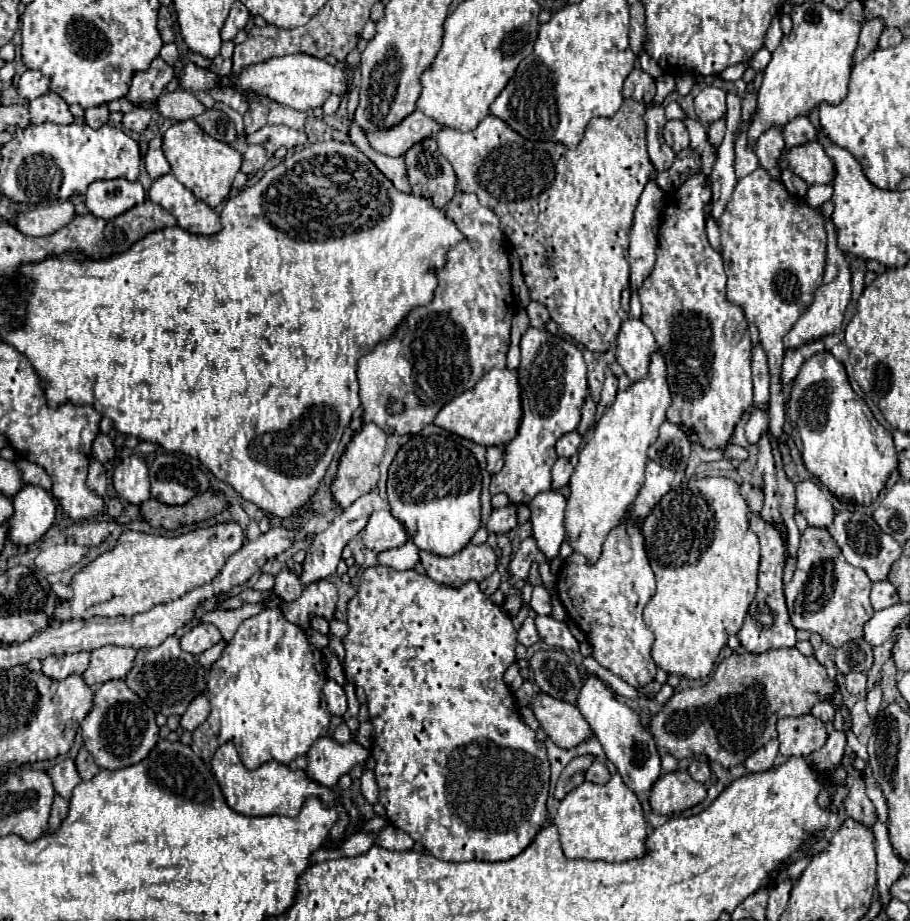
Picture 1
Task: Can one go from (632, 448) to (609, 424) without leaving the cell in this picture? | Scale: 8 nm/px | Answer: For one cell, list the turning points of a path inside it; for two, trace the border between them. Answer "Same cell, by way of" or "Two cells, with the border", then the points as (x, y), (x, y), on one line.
Same cell, by way of (626, 445)

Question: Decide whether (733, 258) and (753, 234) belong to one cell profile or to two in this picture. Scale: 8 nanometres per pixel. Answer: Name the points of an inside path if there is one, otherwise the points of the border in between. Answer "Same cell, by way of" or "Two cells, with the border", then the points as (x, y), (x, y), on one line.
Same cell, by way of (743, 244)

